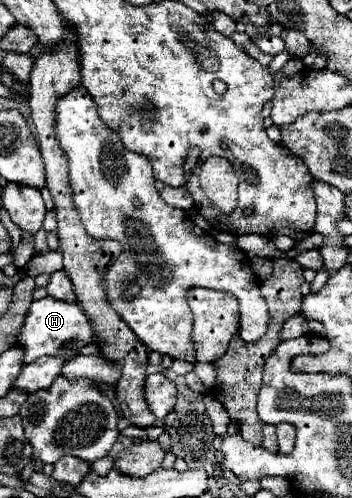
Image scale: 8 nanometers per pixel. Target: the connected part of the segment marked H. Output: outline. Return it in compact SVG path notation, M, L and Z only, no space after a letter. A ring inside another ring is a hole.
M51 296L33 300L25 324L17 336L17 342L25 346L25 364L35 362L41 356L55 356L61 360L71 360L75 358L83 346L95 342L95 330L89 320L89 316L83 312L79 302L65 302L65 300L55 300Z

